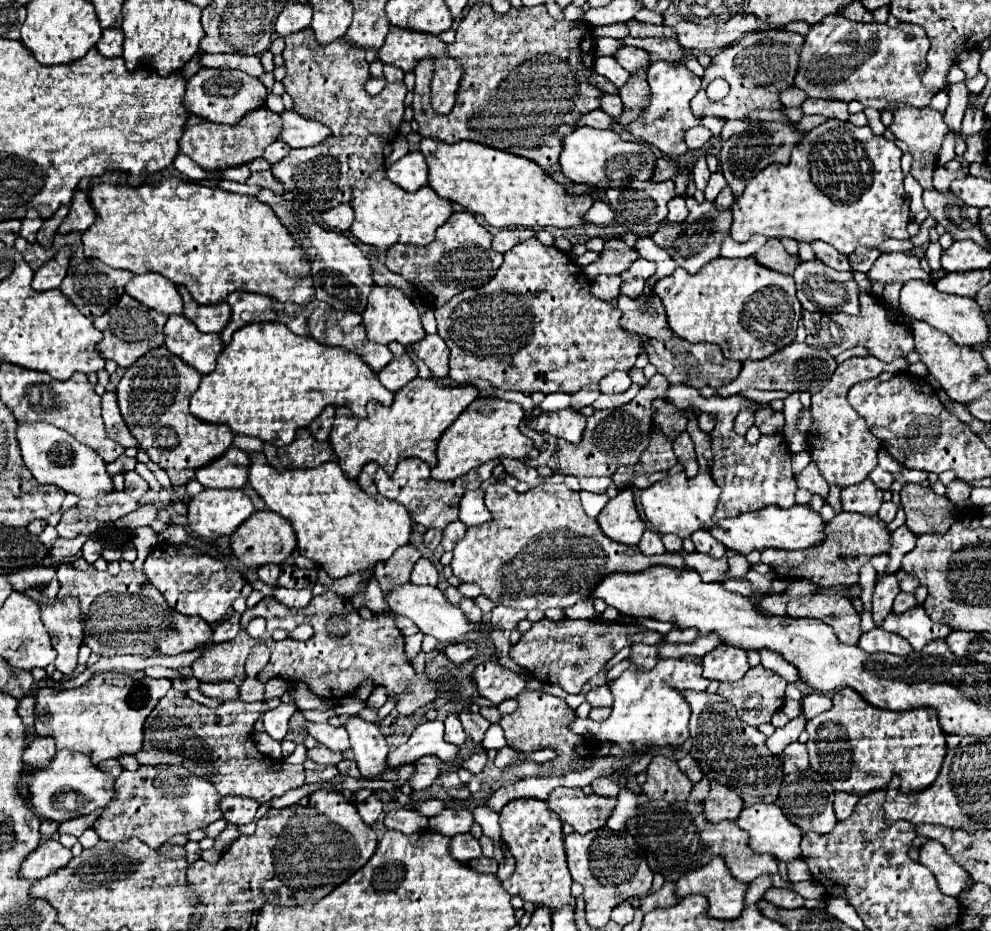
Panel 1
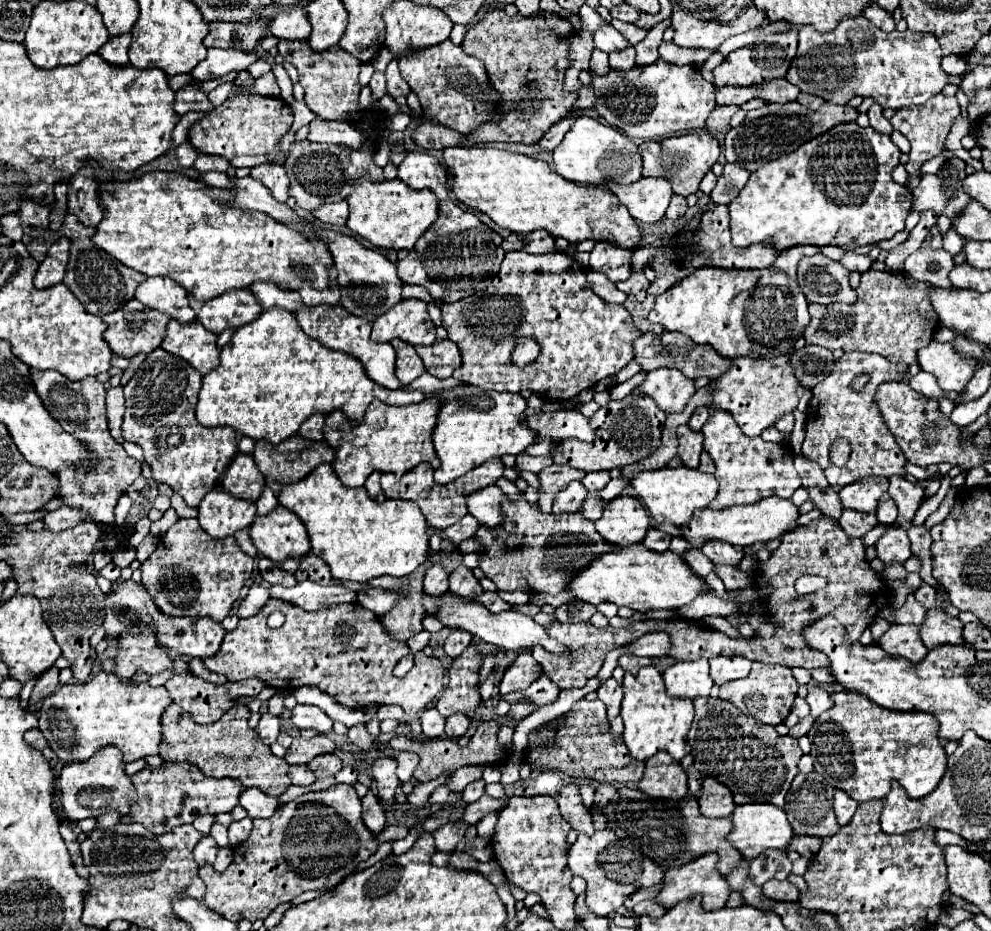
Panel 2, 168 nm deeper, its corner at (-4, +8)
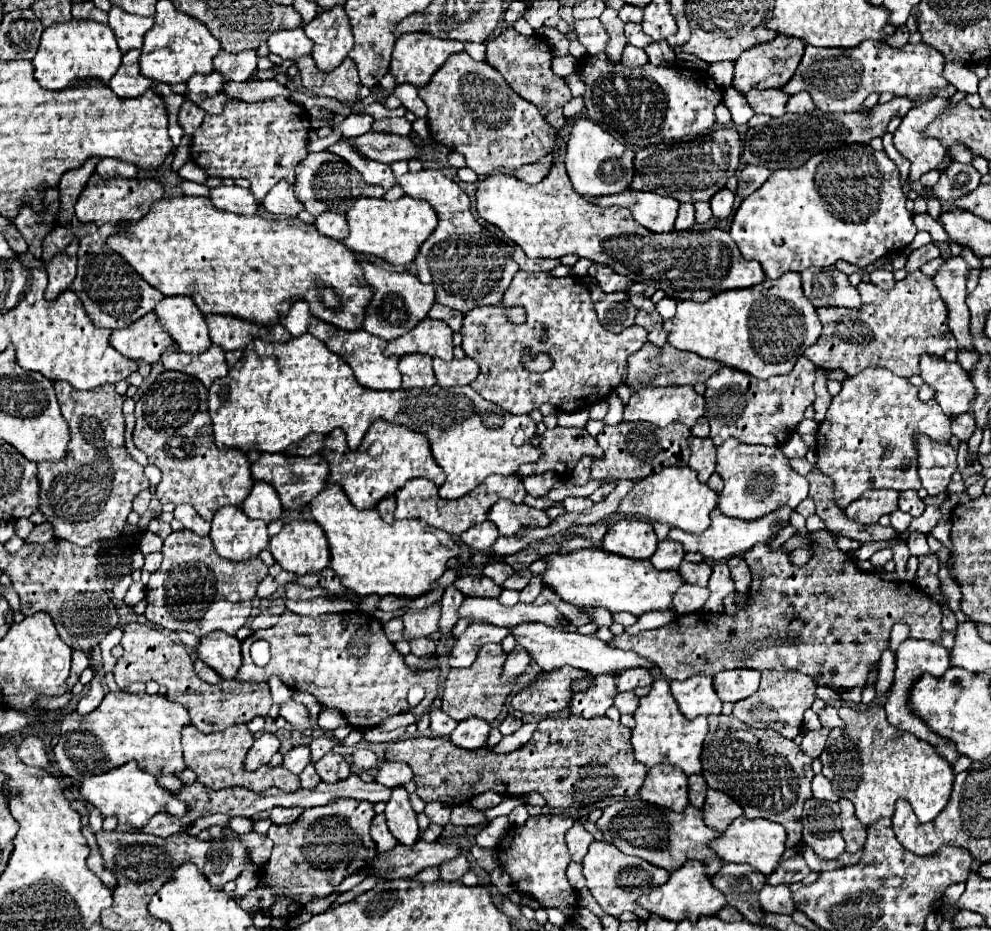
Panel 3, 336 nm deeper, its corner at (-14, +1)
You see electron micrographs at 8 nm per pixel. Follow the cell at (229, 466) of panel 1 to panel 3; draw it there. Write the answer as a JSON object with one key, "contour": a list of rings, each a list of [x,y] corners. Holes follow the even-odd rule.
{"contour":[[[255,482],[251,488],[251,494],[247,496],[247,500],[243,502],[243,512],[249,518],[259,518],[263,522],[273,522],[279,520],[283,506],[275,494],[275,490],[271,490],[271,486],[263,484],[263,482]]]}

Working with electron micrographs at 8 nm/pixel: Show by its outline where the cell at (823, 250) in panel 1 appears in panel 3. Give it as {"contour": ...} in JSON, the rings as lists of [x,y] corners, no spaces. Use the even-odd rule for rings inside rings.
{"contour":[[[875,270],[871,272],[871,282],[879,288],[891,288],[895,284],[895,276],[889,270]]]}

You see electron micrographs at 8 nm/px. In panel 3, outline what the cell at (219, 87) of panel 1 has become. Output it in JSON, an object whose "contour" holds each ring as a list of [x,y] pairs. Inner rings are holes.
{"contour":[[[189,100],[183,102],[183,106],[179,110],[179,124],[187,136],[193,136],[193,130],[197,130],[201,126],[203,118],[205,118],[205,110],[201,110],[199,106],[195,106]]]}

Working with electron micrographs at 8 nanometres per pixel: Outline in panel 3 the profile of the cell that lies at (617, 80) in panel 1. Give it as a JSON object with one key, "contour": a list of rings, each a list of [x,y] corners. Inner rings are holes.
{"contour":[[[631,44],[625,46],[625,50],[623,50],[623,58],[621,58],[621,64],[629,66],[629,68],[635,68],[635,66],[643,66],[643,64],[647,64],[647,62],[649,62],[649,58],[647,58],[645,50],[635,48],[635,46],[631,46]]]}

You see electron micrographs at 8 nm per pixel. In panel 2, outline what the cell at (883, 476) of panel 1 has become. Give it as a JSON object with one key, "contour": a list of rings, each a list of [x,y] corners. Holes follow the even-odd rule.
{"contour":[[[893,477],[893,479],[889,479],[889,495],[897,503],[897,507],[899,507],[897,523],[901,527],[909,529],[911,519],[913,519],[915,511],[921,505],[923,487],[921,485],[915,485],[915,483],[909,483],[905,477],[901,477],[901,479]]]}

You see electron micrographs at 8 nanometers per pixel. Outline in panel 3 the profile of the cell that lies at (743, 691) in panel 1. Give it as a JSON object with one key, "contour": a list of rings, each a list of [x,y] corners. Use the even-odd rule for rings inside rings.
{"contour":[[[763,672],[759,690],[733,704],[733,716],[751,728],[771,728],[785,738],[795,738],[803,726],[803,714],[815,700],[817,684],[803,672]]]}

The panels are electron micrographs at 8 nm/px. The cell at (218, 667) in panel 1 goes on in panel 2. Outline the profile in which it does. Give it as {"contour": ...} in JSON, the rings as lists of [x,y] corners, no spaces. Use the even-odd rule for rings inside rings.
{"contour":[[[269,599],[257,615],[241,619],[237,629],[225,635],[217,655],[203,659],[203,663],[209,671],[221,673],[229,681],[259,677],[265,685],[287,691],[311,685],[351,709],[373,703],[395,703],[401,705],[407,715],[419,715],[437,695],[441,695],[445,669],[437,657],[415,653],[413,669],[399,679],[393,675],[393,667],[409,653],[409,645],[393,639],[385,631],[381,619],[359,603],[339,603],[307,613],[287,601]],[[273,611],[285,615],[285,623],[279,629],[267,627],[267,617]]]}

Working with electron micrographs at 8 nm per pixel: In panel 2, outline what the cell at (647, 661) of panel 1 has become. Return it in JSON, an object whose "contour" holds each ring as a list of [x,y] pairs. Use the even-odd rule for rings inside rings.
{"contour":[[[621,655],[619,657],[619,665],[625,669],[625,671],[629,671],[629,673],[637,673],[641,667],[645,667],[645,665],[651,665],[653,663],[653,659],[649,659],[649,657],[635,657],[635,655]]]}

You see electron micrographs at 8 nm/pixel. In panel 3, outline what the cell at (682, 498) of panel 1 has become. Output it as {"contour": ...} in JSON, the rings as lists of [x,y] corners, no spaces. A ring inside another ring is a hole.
{"contour":[[[663,468],[657,474],[637,482],[633,490],[621,500],[617,514],[643,518],[651,522],[665,522],[671,528],[681,528],[691,534],[701,534],[711,524],[711,510],[717,506],[717,494],[697,480],[695,470],[691,468]]]}

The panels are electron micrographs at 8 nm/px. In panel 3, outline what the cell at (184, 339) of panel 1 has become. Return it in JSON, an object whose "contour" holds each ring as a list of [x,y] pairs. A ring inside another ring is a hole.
{"contour":[[[211,346],[211,350],[191,356],[183,354],[181,350],[169,348],[161,354],[161,364],[165,370],[177,370],[189,376],[195,376],[197,380],[203,382],[203,386],[211,386],[217,378],[223,378],[229,372],[229,366],[225,362],[225,352],[219,350],[219,346]]]}

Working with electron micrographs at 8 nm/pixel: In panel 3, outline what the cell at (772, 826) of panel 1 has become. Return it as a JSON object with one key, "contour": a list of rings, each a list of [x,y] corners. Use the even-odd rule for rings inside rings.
{"contour":[[[737,818],[723,834],[719,834],[719,838],[709,842],[709,848],[723,860],[723,862],[735,862],[735,864],[751,864],[753,868],[757,868],[761,874],[769,876],[775,866],[779,864],[783,852],[785,852],[785,840],[787,834],[783,830],[781,824],[769,822],[765,818],[757,818],[757,820],[749,820],[749,818]]]}

